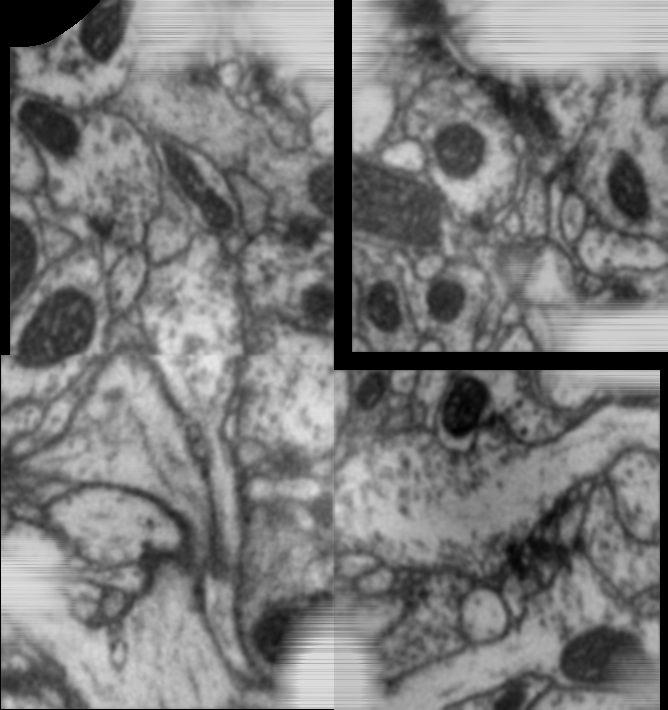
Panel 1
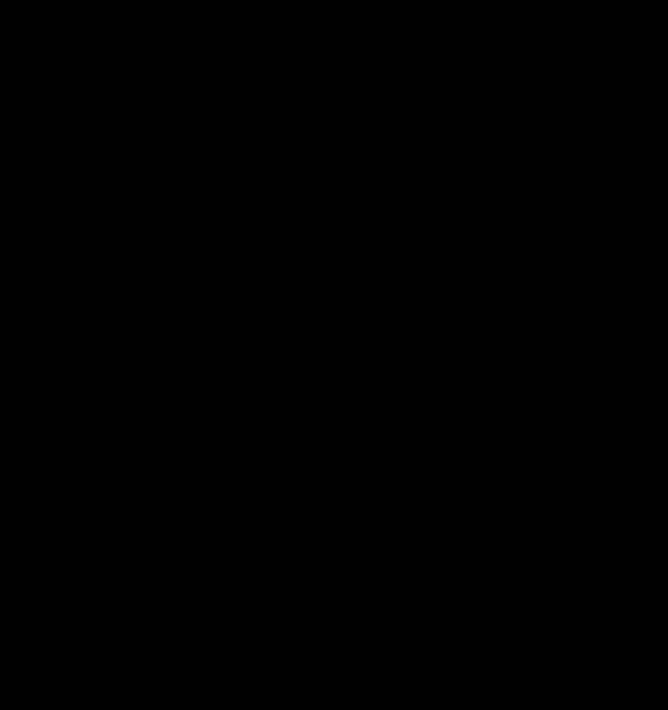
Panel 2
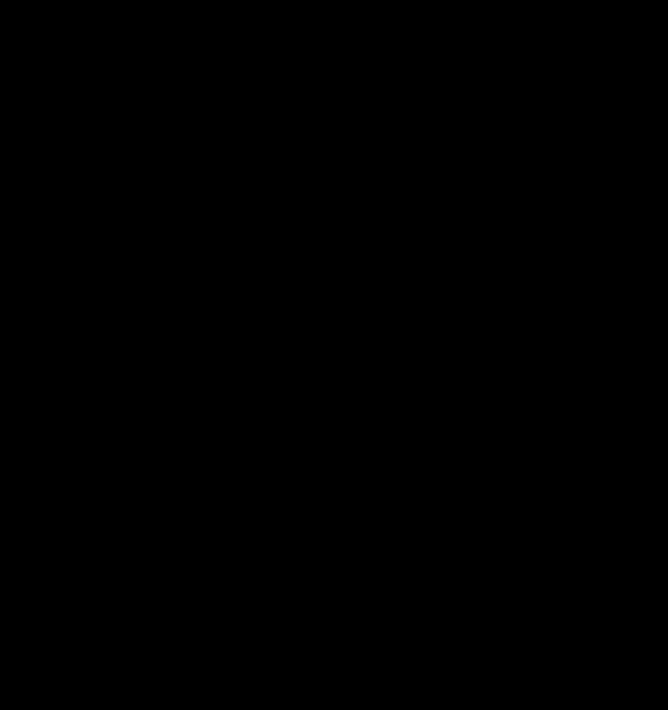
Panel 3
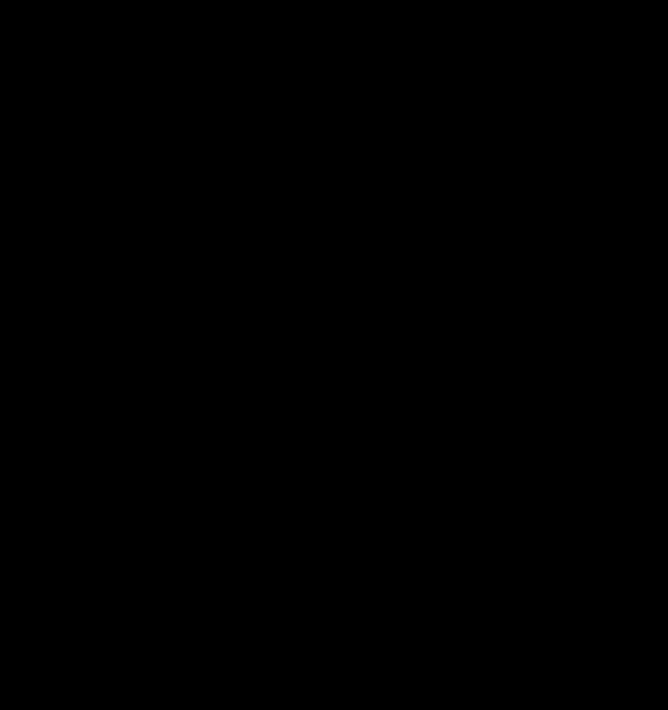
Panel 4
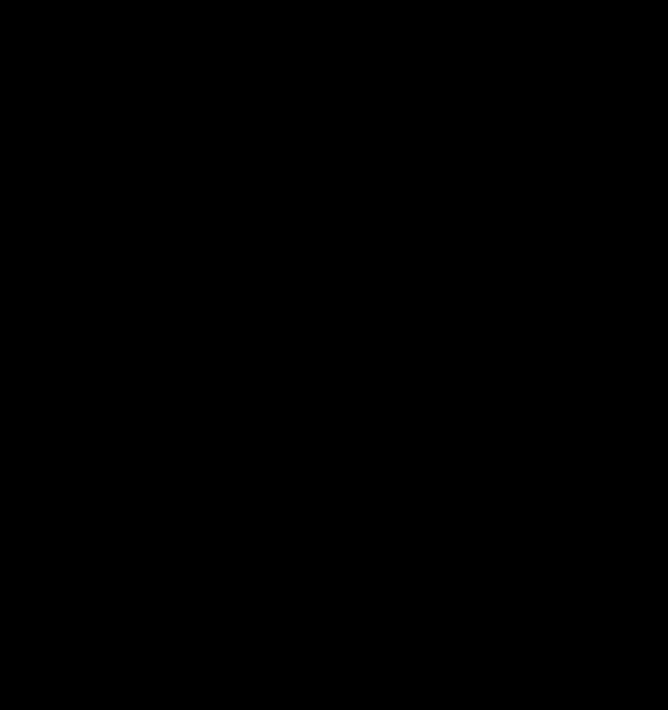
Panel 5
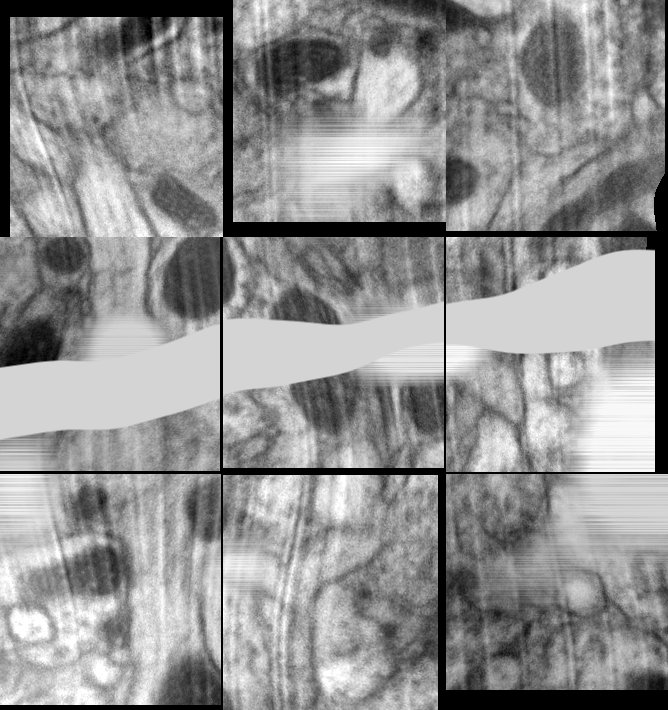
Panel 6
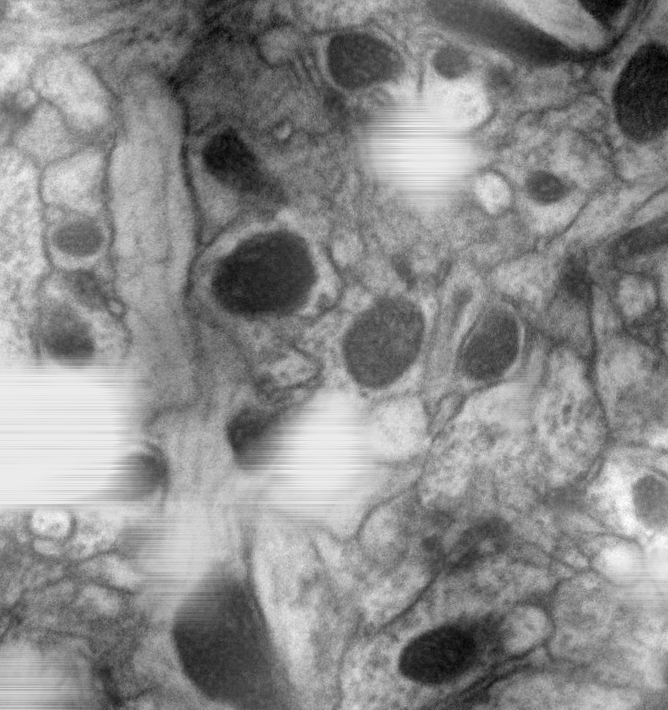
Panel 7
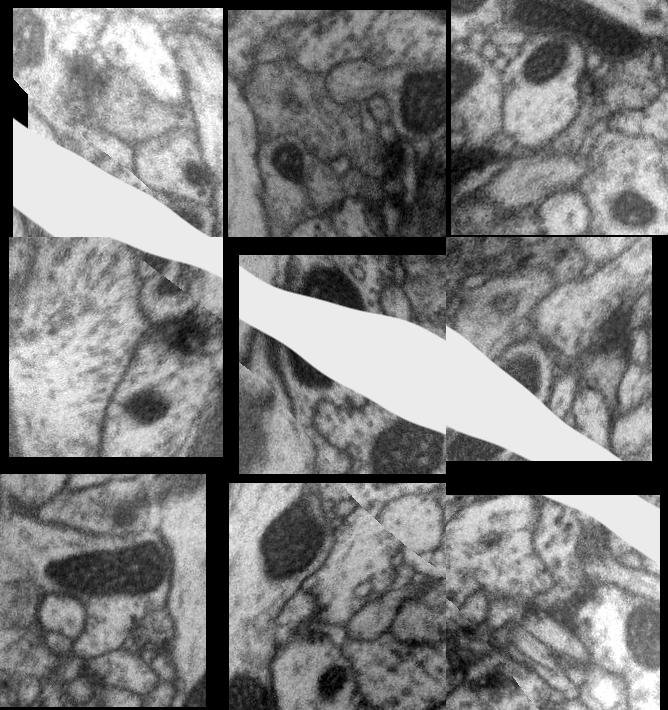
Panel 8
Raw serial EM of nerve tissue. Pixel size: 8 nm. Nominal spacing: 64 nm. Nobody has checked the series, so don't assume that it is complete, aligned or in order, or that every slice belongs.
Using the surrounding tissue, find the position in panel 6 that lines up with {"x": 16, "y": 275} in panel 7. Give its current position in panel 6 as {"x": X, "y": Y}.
{"x": 5, "y": 298}

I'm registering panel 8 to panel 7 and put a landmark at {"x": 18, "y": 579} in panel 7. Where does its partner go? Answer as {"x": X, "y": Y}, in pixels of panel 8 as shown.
{"x": 34, "y": 676}

